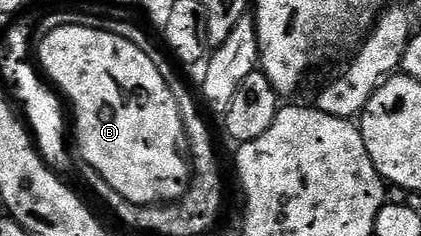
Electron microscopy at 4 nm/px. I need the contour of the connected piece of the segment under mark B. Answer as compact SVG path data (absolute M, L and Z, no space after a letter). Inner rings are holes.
M90 23L61 25L56 27L56 31L45 34L41 41L36 49L41 72L57 86L68 105L70 100L74 108L75 125L73 121L72 129L78 132L81 160L92 166L116 192L124 195L124 199L137 205L169 205L183 200L192 180L186 124L182 122L180 107L169 83L164 75L160 75L150 56L128 39L96 29Z

